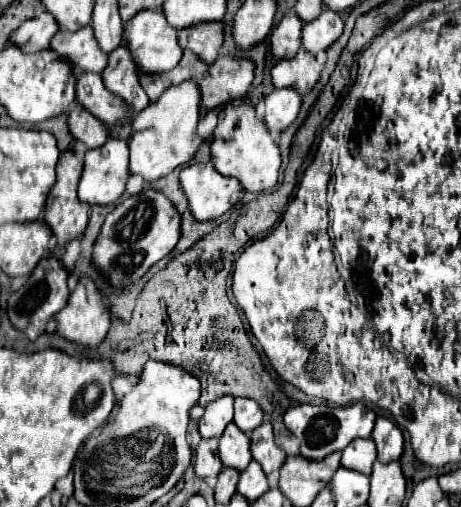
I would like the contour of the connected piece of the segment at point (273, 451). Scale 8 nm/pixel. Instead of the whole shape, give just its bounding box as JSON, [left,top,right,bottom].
[249,422,285,478]

